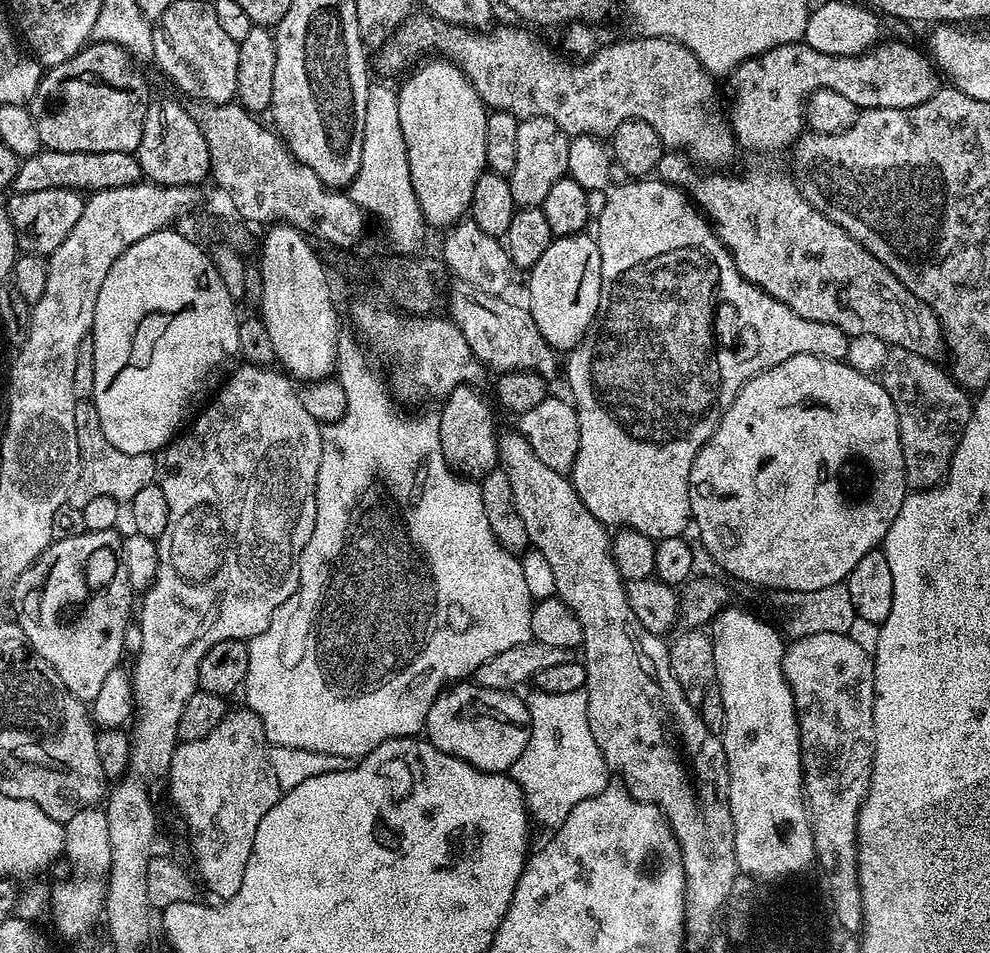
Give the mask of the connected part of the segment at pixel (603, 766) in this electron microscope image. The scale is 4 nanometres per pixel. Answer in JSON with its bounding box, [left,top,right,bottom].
[510,700,610,830]

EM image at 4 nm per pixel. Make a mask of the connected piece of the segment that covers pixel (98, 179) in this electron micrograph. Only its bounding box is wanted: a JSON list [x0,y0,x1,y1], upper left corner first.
[14,150,141,194]

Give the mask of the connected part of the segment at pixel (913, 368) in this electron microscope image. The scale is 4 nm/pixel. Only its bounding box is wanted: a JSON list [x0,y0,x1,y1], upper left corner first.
[878,347,974,486]

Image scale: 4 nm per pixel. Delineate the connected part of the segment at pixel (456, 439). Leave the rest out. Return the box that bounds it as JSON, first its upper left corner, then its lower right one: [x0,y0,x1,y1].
[438,384,498,481]

